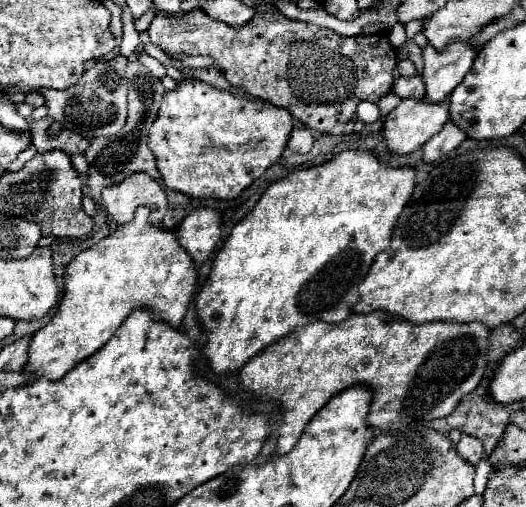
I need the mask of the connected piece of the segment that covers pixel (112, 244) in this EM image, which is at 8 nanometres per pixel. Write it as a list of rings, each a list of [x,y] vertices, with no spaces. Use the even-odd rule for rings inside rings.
[[[146,206],[136,210],[136,216],[126,226],[120,226],[112,236],[100,240],[96,246],[82,250],[64,270],[64,294],[58,304],[58,310],[54,318],[32,334],[30,346],[28,346],[28,362],[24,366],[24,372],[30,374],[28,382],[36,382],[40,378],[52,378],[60,380],[68,370],[72,370],[82,360],[96,354],[120,328],[120,324],[128,318],[130,312],[136,308],[150,310],[160,322],[166,322],[174,328],[180,326],[186,308],[190,304],[190,298],[194,294],[196,286],[196,270],[194,262],[182,250],[182,246],[176,240],[174,230],[164,230],[160,226],[150,226],[146,222],[150,210]]]

